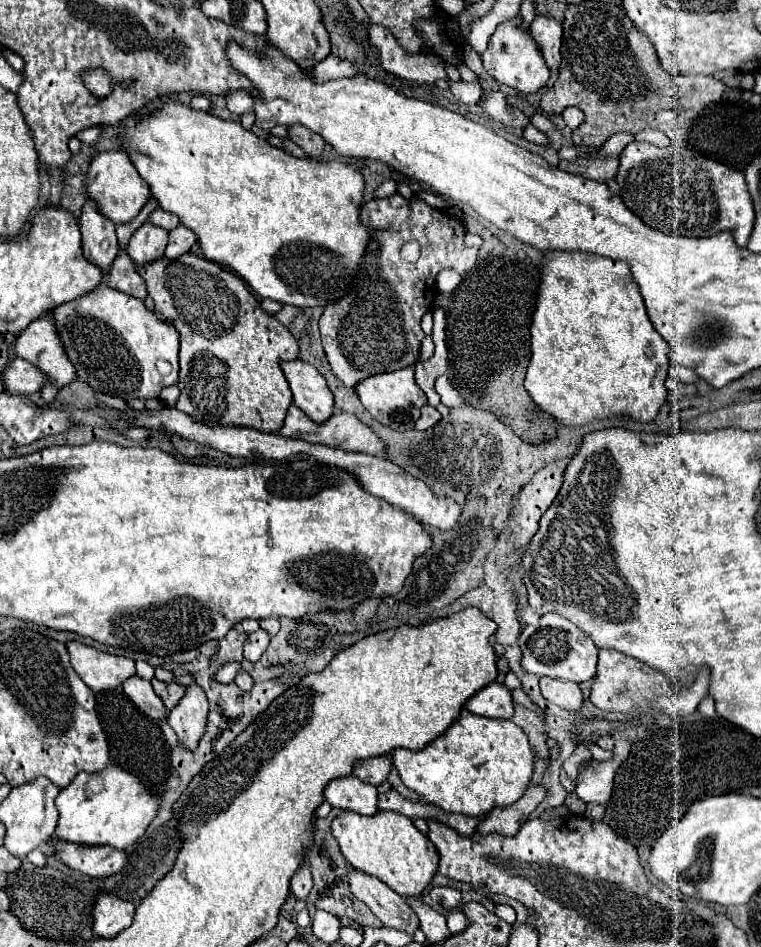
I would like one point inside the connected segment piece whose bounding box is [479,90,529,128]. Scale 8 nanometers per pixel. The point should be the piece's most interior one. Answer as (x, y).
(495, 105)

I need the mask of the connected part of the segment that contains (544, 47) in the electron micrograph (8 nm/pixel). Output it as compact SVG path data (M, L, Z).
M537 16L531 26L529 26L531 38L535 40L535 44L539 46L545 64L549 66L549 70L559 68L561 64L561 36L563 36L563 24L553 20L553 18L545 18L545 16Z

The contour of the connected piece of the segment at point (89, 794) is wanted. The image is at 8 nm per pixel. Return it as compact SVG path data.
M111 764L97 774L77 774L71 786L65 786L57 798L55 806L59 810L59 822L55 834L47 844L41 846L41 852L51 858L57 854L55 842L71 842L79 846L113 846L125 850L137 838L143 836L147 826L157 814L159 796L151 794L137 776L121 770Z

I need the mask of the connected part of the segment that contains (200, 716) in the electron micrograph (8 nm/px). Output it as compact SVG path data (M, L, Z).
M197 684L187 686L181 702L169 712L167 722L187 750L195 750L195 746L199 744L199 738L203 736L203 730L207 726L207 712L209 706L205 692Z

